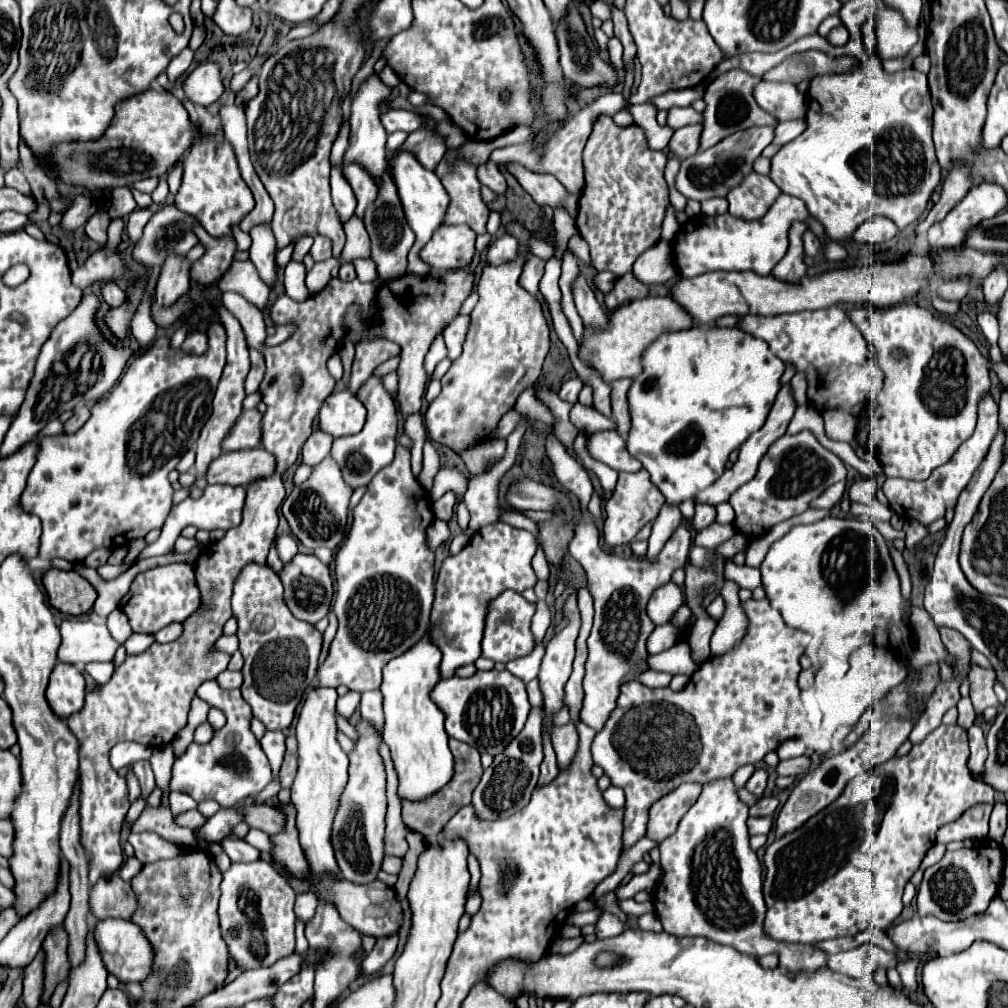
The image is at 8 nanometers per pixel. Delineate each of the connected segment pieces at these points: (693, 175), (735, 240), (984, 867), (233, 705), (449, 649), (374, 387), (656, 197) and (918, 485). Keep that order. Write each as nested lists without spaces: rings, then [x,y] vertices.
[[[755,126],[747,130],[737,130],[735,134],[723,138],[709,150],[695,154],[693,158],[681,160],[681,170],[675,178],[675,188],[689,200],[709,200],[709,198],[725,198],[731,188],[739,186],[747,174],[753,172],[753,162],[761,156],[765,146],[773,140],[773,126]]]
[[[781,194],[781,198],[771,206],[771,210],[761,218],[761,220],[743,220],[743,218],[735,218],[731,214],[721,214],[721,216],[693,216],[689,218],[679,234],[675,236],[675,258],[677,258],[677,266],[683,278],[693,278],[699,276],[703,272],[715,272],[715,270],[753,270],[757,274],[771,274],[773,266],[785,256],[789,241],[787,231],[793,221],[803,221],[808,225],[809,212],[805,203],[795,196],[787,196]]]
[[[987,844],[947,852],[935,866],[925,870],[923,882],[917,892],[919,916],[935,916],[943,922],[959,922],[963,918],[987,910],[989,902],[993,900],[1001,886],[1003,866],[1005,866],[1003,850],[1001,848],[993,850]]]
[[[207,680],[199,686],[197,696],[201,696],[207,704],[225,704],[227,724],[215,732],[211,742],[189,744],[185,754],[173,764],[173,778],[169,786],[171,790],[189,794],[195,802],[215,800],[221,808],[237,808],[247,796],[259,794],[273,780],[271,766],[263,754],[261,742],[249,728],[247,702],[241,698],[239,689],[223,690],[215,680]]]
[[[497,522],[493,526],[481,528],[475,532],[473,540],[453,558],[447,558],[437,574],[435,584],[435,602],[431,612],[431,638],[443,652],[441,660],[441,678],[453,676],[455,668],[463,664],[471,664],[481,656],[481,638],[483,638],[483,622],[485,622],[485,606],[491,598],[499,596],[503,590],[525,590],[535,586],[535,572],[531,568],[531,558],[537,550],[535,538],[527,530],[513,528],[505,522]]]
[[[371,374],[361,384],[361,388],[357,390],[355,396],[367,408],[367,422],[359,434],[347,436],[347,438],[337,438],[331,448],[331,458],[335,458],[335,462],[341,466],[343,478],[351,488],[367,486],[371,482],[371,478],[393,460],[395,448],[397,448],[397,426],[399,426],[397,406],[393,402],[391,394],[385,390],[381,376]]]
[[[601,116],[587,140],[583,150],[583,166],[585,166],[585,188],[579,198],[579,214],[577,214],[577,230],[585,238],[591,250],[591,266],[595,270],[609,270],[617,278],[631,272],[635,260],[655,246],[661,240],[661,222],[665,216],[669,188],[663,178],[667,164],[667,154],[659,150],[651,150],[647,146],[647,138],[641,126],[617,126],[609,116]]]
[[[983,398],[981,404],[979,404],[979,420],[977,420],[977,428],[975,428],[973,436],[959,446],[959,450],[953,454],[953,458],[947,464],[935,468],[931,472],[931,476],[927,480],[923,480],[923,482],[901,480],[901,478],[887,478],[885,480],[883,492],[891,502],[889,504],[891,510],[897,516],[905,518],[905,520],[917,520],[923,526],[929,526],[931,522],[943,518],[945,510],[949,506],[955,506],[961,490],[971,480],[971,476],[973,476],[975,468],[979,466],[979,462],[987,456],[987,450],[989,450],[989,446],[991,446],[991,442],[995,438],[995,432],[997,432],[997,424],[999,422],[997,422],[997,404],[995,404],[995,400],[993,398]]]

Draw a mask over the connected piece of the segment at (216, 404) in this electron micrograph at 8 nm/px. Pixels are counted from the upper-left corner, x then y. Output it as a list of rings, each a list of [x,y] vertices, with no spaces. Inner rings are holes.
[[[219,304],[219,316],[221,316],[221,322],[223,322],[225,332],[227,332],[227,366],[223,370],[223,376],[221,376],[221,382],[219,382],[219,388],[217,388],[217,394],[215,394],[215,400],[213,400],[213,414],[207,420],[207,424],[203,426],[201,436],[197,440],[197,460],[195,460],[197,478],[205,478],[207,466],[211,466],[211,462],[215,458],[219,458],[219,454],[223,454],[221,442],[223,442],[223,438],[227,438],[231,426],[235,426],[239,414],[243,412],[243,400],[247,396],[245,394],[245,378],[247,378],[249,368],[251,368],[245,334],[241,330],[239,320],[231,312],[227,312],[221,304]]]

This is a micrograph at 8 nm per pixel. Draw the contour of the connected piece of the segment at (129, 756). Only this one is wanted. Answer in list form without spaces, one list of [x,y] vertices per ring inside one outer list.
[[[119,742],[113,750],[111,750],[111,766],[115,770],[121,770],[123,766],[129,766],[141,758],[149,760],[151,758],[151,748],[135,744],[135,742]]]

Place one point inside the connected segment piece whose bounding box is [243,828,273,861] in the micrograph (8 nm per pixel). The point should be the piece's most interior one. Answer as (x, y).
(260, 840)

